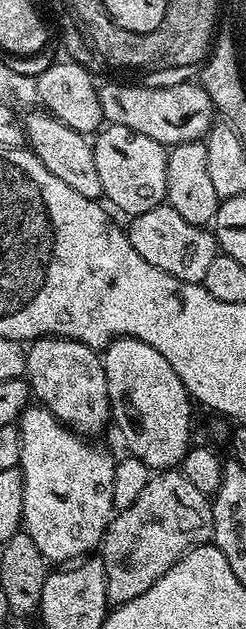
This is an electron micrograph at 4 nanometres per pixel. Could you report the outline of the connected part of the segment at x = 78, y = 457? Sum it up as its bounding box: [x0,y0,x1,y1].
[18,407,117,563]

